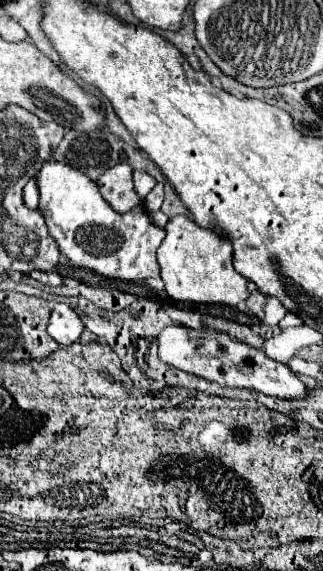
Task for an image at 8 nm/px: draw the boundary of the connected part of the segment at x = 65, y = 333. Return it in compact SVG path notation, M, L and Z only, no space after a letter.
M58 303L48 323L48 333L52 335L52 339L56 339L60 345L72 345L80 339L82 331L84 325L76 311L64 303Z

